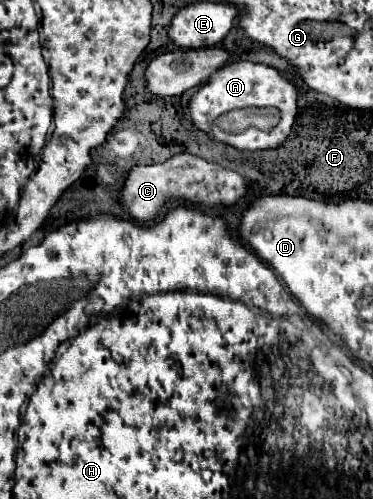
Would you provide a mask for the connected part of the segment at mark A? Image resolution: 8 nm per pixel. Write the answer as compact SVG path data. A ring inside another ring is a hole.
M233 62L227 64L225 68L213 72L209 80L189 98L189 112L191 112L191 122L195 128L203 130L209 134L209 138L229 144L239 152L253 152L253 150L271 150L279 148L285 138L291 132L293 118L297 116L297 88L287 82L275 68L265 66L265 64L253 64L253 62ZM247 106L273 106L281 112L279 124L269 130L269 132L245 132L245 134L227 134L215 126L215 120L233 108L247 108ZM213 134L213 136L211 136Z

